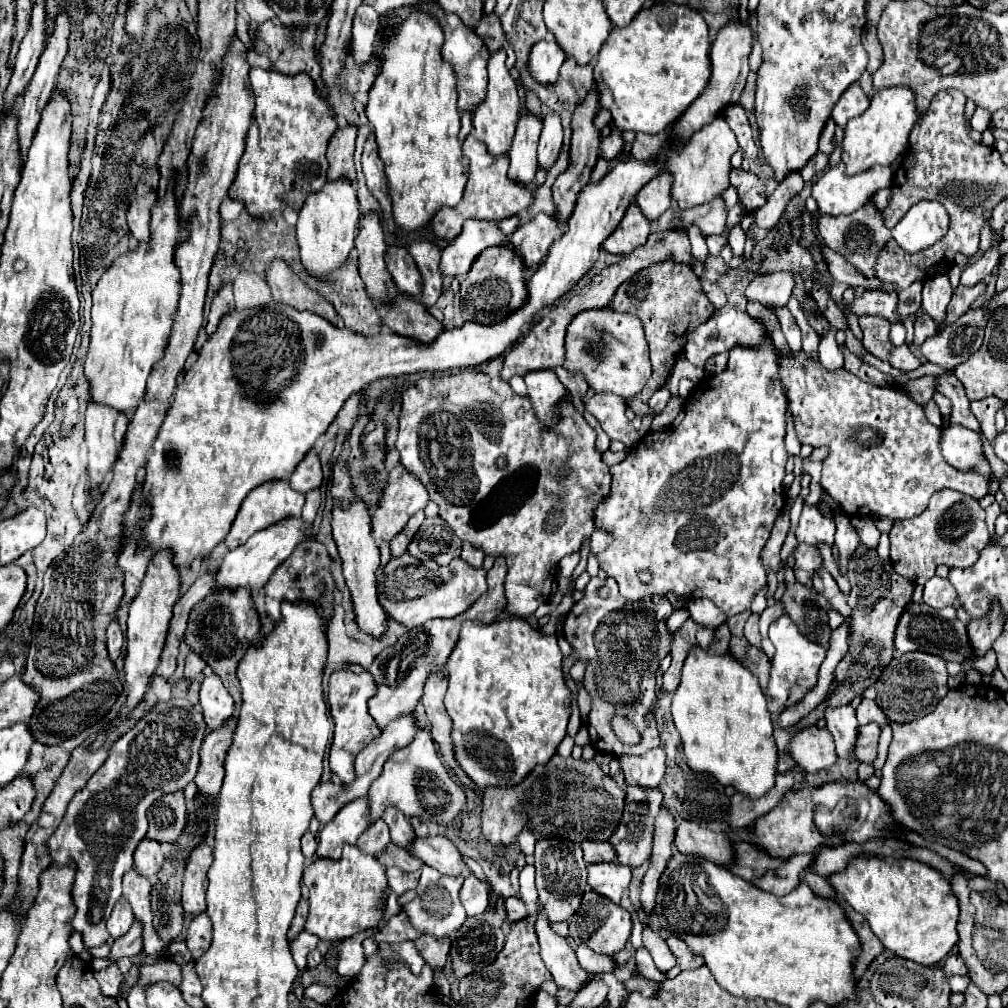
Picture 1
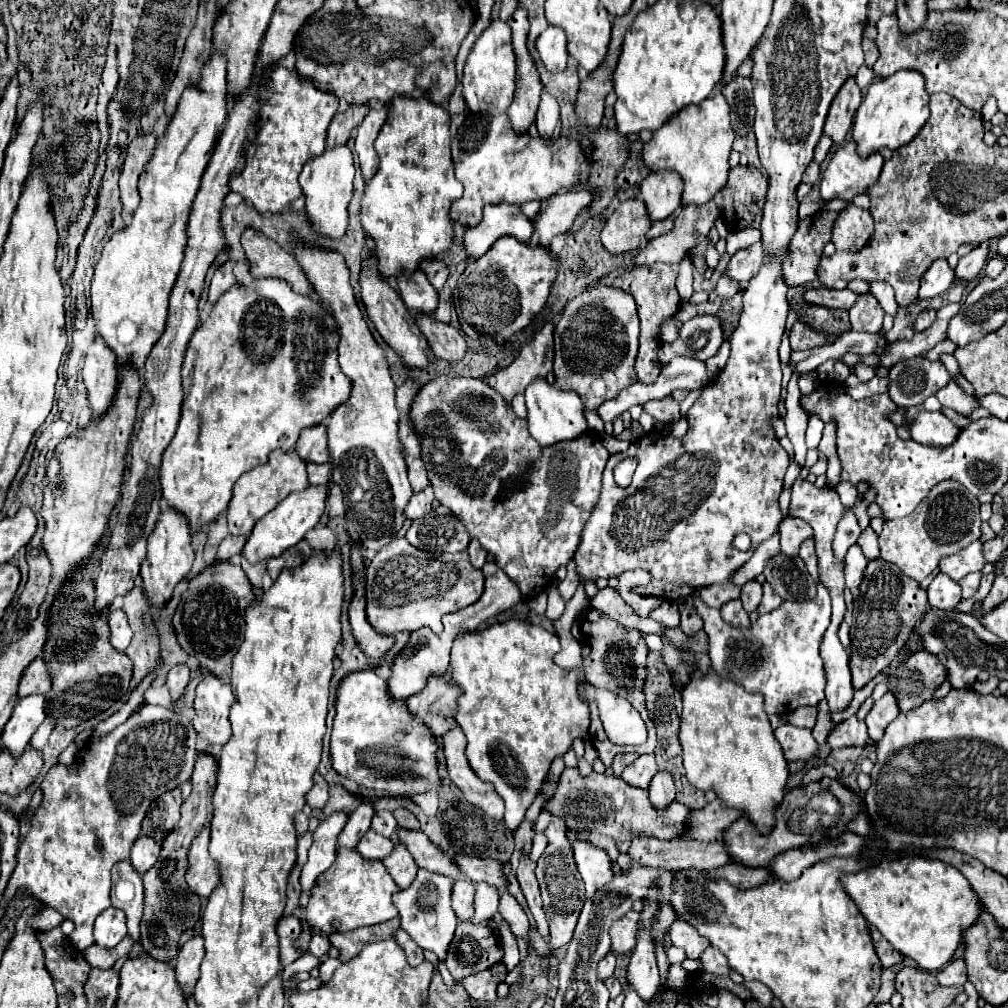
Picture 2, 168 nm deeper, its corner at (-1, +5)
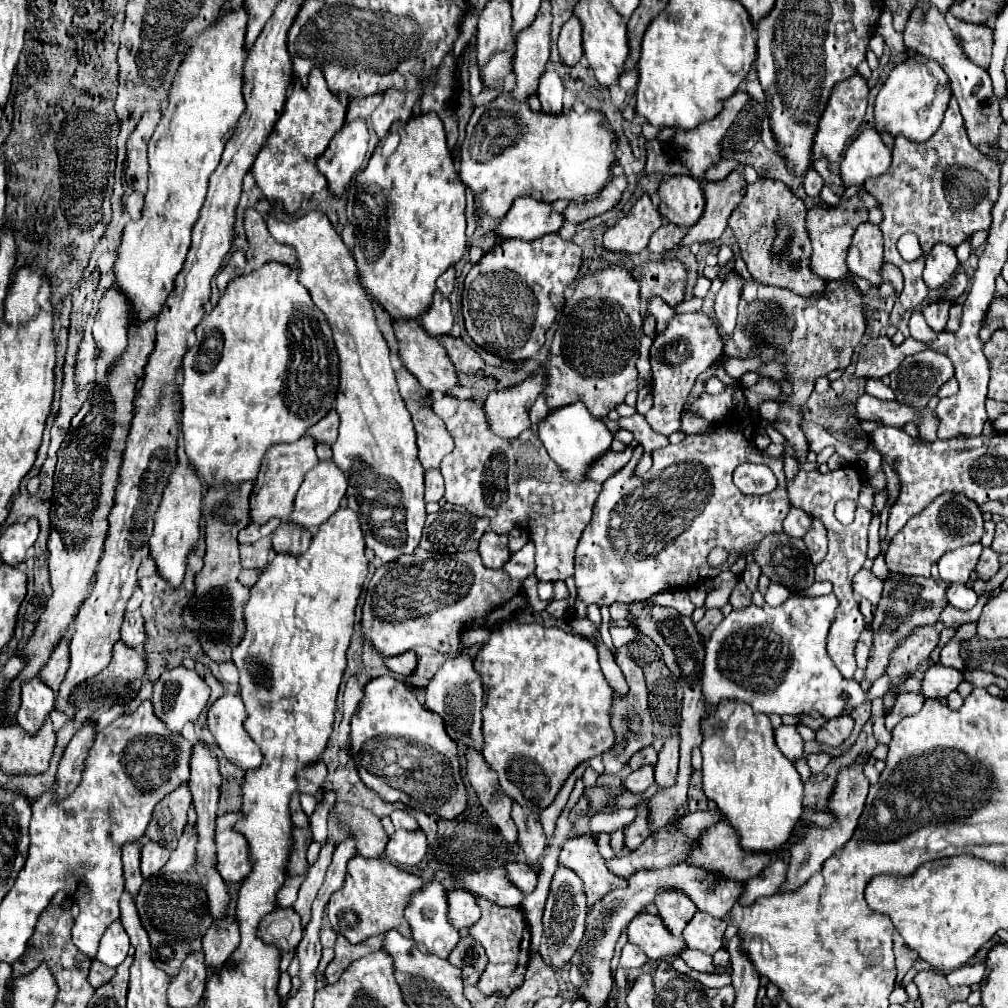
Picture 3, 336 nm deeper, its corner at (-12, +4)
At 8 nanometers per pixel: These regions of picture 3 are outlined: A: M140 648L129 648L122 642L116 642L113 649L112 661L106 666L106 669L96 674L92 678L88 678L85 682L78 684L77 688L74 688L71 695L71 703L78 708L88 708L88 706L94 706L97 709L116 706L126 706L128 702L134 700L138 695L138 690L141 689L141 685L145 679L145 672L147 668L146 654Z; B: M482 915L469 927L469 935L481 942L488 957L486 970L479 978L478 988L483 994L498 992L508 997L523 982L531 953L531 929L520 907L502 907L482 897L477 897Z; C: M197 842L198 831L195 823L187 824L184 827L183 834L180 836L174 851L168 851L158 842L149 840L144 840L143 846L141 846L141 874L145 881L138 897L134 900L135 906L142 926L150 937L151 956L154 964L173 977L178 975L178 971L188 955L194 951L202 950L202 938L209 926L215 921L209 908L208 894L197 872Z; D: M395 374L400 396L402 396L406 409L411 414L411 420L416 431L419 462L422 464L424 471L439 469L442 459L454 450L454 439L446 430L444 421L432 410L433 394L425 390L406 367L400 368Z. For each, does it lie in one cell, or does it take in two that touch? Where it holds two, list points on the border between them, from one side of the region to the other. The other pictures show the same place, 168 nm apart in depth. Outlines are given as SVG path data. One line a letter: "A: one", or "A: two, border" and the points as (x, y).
A: one
B: one
C: two, border (171, 851), (163, 866), (145, 879)
D: one

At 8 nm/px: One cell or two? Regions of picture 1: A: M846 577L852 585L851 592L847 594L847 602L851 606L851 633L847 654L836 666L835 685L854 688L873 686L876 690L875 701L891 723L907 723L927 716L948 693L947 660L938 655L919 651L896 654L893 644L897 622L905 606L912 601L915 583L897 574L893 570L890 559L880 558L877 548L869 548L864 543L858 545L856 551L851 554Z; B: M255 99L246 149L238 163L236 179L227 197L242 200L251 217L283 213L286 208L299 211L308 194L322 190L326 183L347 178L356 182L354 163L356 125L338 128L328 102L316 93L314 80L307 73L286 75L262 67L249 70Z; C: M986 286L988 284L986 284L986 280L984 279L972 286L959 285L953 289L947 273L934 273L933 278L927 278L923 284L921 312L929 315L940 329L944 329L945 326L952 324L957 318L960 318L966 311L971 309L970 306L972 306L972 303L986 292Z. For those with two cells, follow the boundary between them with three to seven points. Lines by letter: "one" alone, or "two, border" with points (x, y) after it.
A: two, border (895, 653), (880, 672), (873, 685)
B: two, border (338, 129), (327, 143), (325, 153), (327, 182)
C: two, border (953, 289), (947, 305), (945, 320), (940, 328)

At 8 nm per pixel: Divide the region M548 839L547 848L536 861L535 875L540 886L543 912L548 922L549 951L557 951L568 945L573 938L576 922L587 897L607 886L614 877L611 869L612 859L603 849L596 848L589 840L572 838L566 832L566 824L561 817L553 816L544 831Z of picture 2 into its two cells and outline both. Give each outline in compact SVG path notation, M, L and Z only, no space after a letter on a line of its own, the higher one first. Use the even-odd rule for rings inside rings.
M553 816L544 834L548 844L536 861L535 875L540 886L543 912L548 922L549 941L547 943L549 951L553 952L571 942L580 910L587 896L573 858L570 844L572 837L566 832L566 824L561 817Z
M572 838L570 844L586 896L593 896L613 880L612 859L603 852L603 849L596 848L596 845L592 845L589 840L584 838Z

